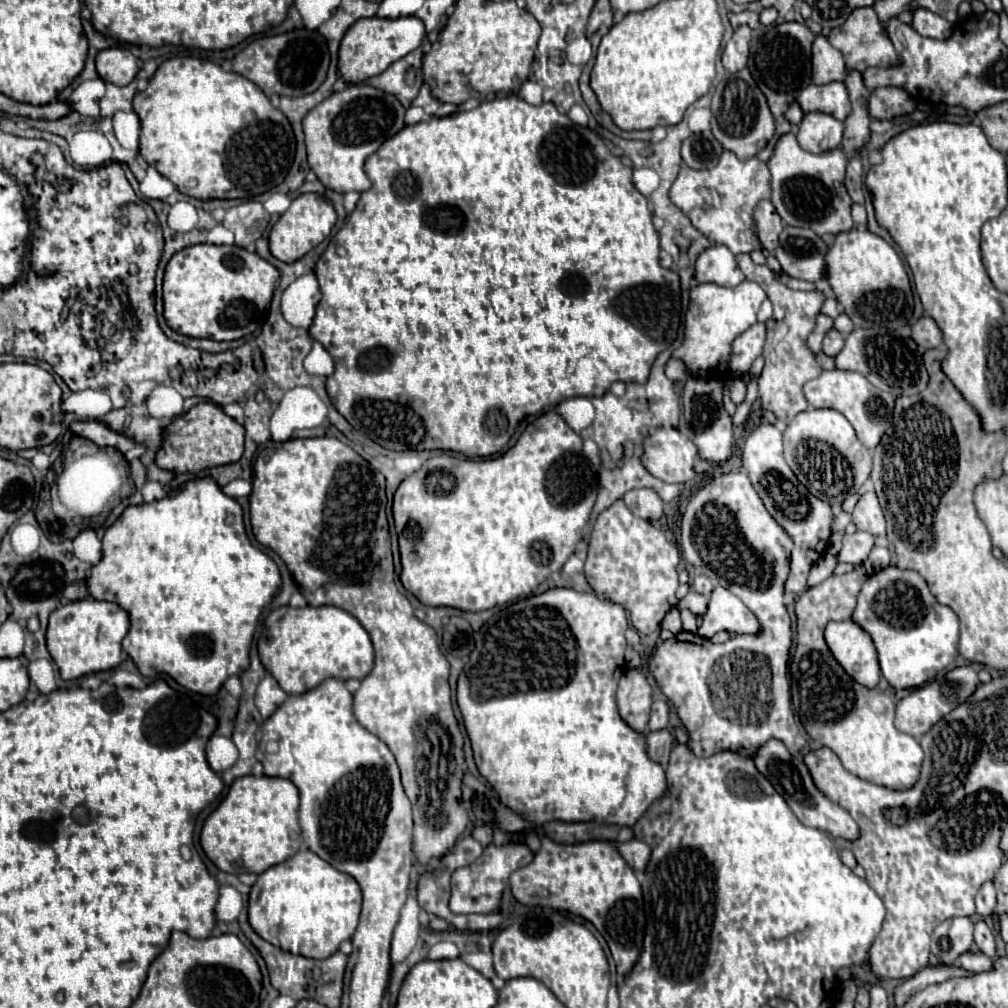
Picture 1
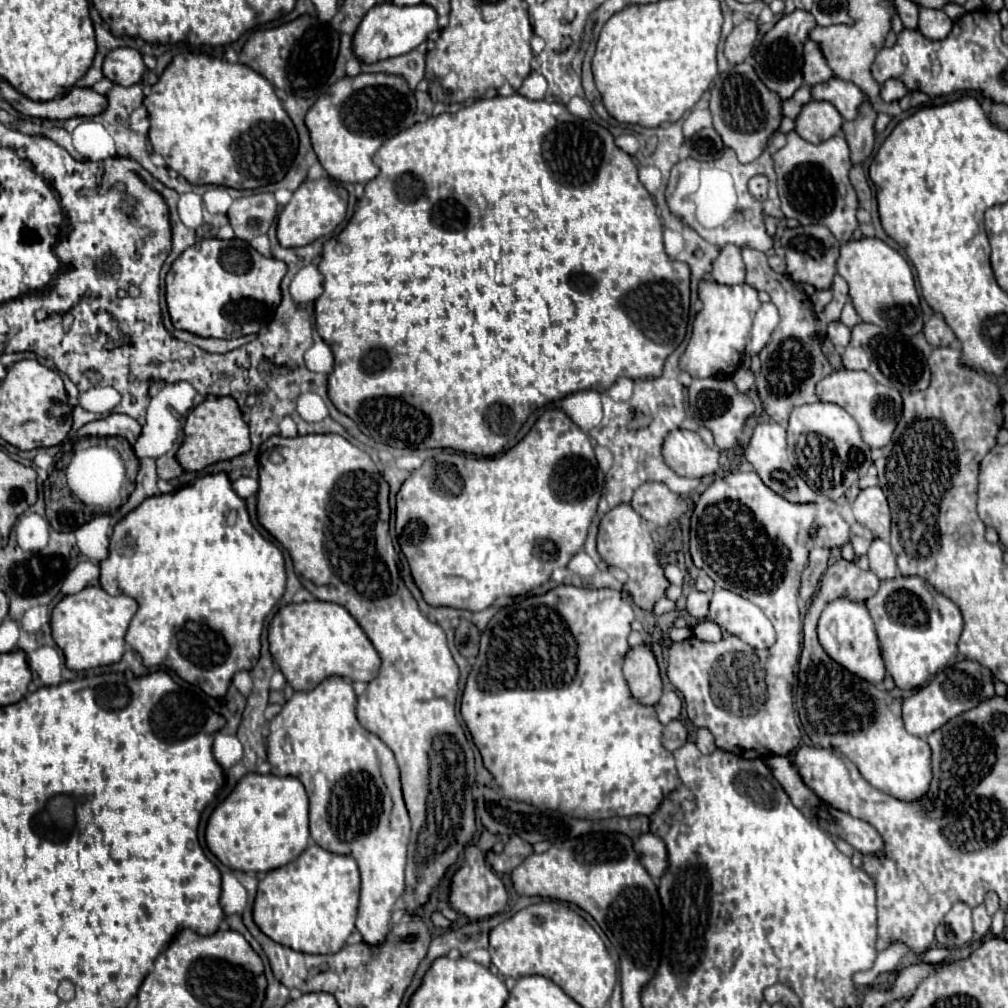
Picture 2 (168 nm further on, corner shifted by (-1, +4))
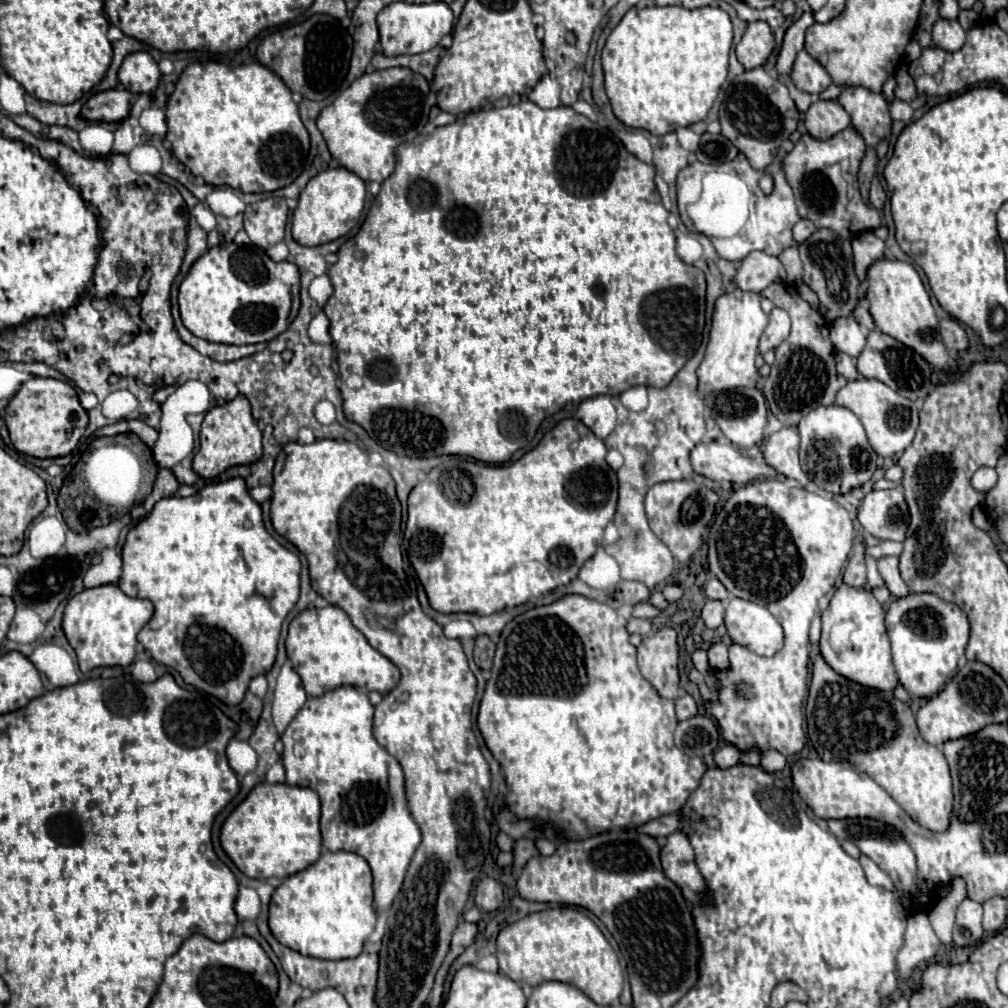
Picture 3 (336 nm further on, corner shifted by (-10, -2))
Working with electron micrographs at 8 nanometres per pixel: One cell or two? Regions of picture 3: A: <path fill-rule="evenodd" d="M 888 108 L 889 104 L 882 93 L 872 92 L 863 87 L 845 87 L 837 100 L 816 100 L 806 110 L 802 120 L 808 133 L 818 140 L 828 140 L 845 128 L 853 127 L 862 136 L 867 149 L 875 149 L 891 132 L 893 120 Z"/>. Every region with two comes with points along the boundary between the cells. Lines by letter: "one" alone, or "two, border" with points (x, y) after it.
A: two, border (837, 100), (848, 114), (851, 126)

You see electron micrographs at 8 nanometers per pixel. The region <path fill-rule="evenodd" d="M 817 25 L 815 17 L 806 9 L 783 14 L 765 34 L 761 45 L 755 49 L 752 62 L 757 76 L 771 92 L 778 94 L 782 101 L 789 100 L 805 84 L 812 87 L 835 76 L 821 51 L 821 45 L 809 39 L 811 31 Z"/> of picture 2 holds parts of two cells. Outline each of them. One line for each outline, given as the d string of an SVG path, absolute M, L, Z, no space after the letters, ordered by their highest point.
M797 9L791 14L783 14L775 26L765 34L761 45L755 49L752 62L757 76L771 92L778 94L782 101L789 100L801 86L805 85L804 44L817 25L815 17L806 9Z
M808 39L804 44L803 78L804 83L812 87L834 77L834 72L827 64L821 45Z

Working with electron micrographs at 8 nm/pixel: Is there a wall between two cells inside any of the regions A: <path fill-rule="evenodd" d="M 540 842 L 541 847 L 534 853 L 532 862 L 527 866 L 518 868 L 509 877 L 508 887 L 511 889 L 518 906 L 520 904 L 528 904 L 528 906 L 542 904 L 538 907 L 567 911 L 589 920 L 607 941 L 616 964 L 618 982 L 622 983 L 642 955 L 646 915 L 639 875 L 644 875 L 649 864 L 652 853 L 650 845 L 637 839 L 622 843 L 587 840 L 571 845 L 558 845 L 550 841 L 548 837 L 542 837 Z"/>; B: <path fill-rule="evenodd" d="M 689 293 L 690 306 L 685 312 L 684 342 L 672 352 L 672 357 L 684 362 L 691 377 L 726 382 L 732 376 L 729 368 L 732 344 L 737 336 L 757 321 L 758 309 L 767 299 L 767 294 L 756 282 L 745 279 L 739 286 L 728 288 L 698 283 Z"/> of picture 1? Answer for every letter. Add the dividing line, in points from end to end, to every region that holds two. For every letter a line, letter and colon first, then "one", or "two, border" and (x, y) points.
A: two, border (615, 843), (620, 855), (638, 875)
B: one

